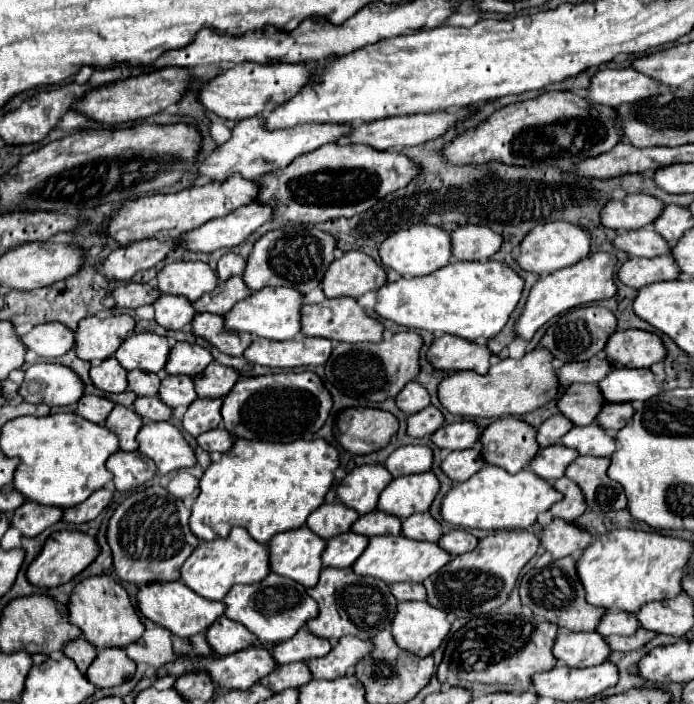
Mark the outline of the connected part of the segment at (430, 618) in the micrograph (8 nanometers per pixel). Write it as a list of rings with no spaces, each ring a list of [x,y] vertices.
[[[406,601],[398,603],[392,635],[402,649],[418,657],[428,657],[442,645],[450,627],[446,611],[426,601]]]

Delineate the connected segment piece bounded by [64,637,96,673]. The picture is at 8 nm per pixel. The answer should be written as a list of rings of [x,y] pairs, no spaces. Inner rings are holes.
[[[80,637],[80,639],[70,641],[70,645],[64,647],[64,655],[70,657],[70,659],[80,667],[80,671],[84,673],[84,671],[90,667],[92,659],[96,657],[96,649],[94,649],[92,643],[88,643],[86,639]]]

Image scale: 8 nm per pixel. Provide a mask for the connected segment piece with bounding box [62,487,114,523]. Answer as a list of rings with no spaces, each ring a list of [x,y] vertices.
[[[104,487],[104,489],[100,489],[100,491],[94,491],[94,493],[92,493],[84,503],[80,503],[78,507],[66,509],[62,519],[68,521],[68,523],[86,523],[86,521],[92,521],[92,519],[96,519],[96,517],[108,507],[108,503],[112,501],[112,495],[114,495],[114,491],[108,489],[108,487]]]

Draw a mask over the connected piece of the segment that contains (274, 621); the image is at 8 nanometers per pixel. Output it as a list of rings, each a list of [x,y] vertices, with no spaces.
[[[270,573],[266,579],[254,585],[234,585],[226,599],[226,615],[242,625],[246,625],[260,641],[280,643],[290,639],[300,627],[318,615],[316,601],[306,593],[306,589],[278,573]]]

